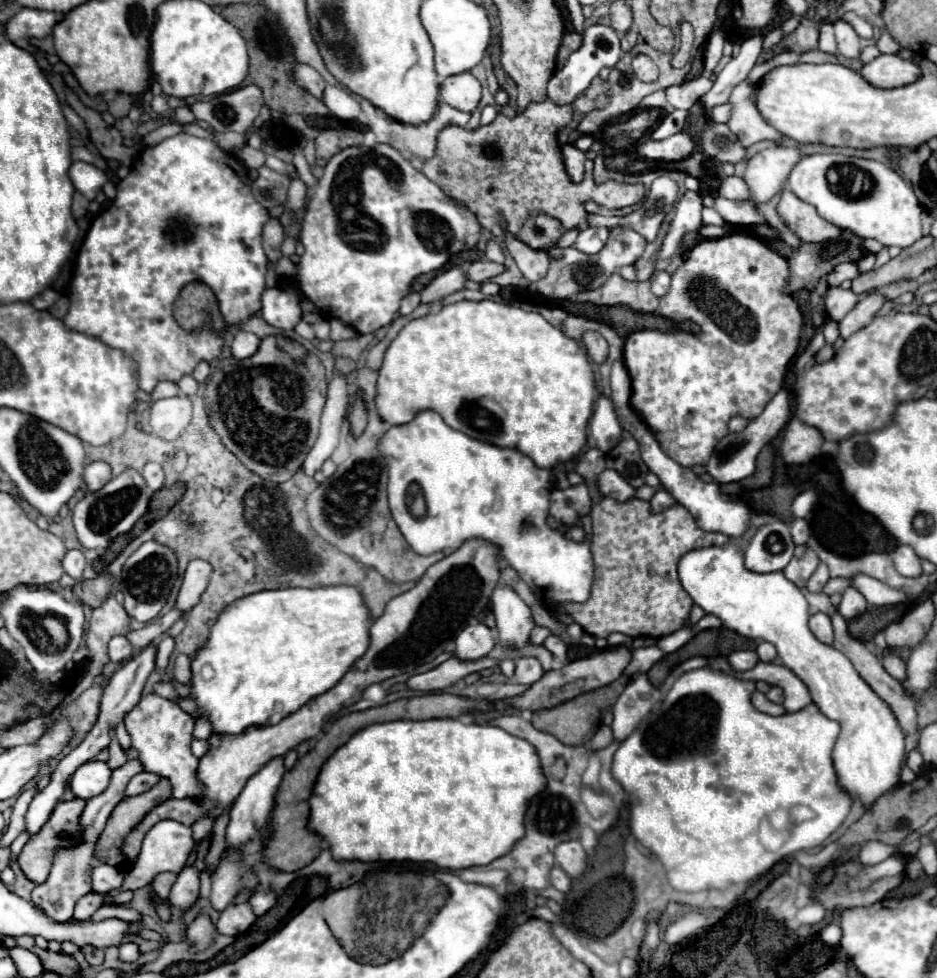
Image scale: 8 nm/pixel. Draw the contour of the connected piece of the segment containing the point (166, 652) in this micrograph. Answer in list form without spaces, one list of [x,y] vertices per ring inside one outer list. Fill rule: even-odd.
[[[163,638],[163,642],[159,644],[159,650],[157,650],[157,662],[155,662],[157,672],[163,674],[167,670],[171,654],[173,654],[173,638]]]

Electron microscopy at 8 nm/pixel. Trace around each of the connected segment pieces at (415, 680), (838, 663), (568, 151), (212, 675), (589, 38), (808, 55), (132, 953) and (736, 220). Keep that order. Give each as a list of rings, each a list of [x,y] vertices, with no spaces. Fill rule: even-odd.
[[[451,656],[447,662],[439,664],[437,668],[425,672],[425,674],[417,674],[411,676],[405,684],[411,690],[419,690],[419,692],[435,692],[435,690],[443,690],[451,684],[455,684],[457,680],[465,678],[471,672],[479,672],[483,668],[493,668],[497,666],[497,662],[489,656],[477,660],[477,662],[461,662],[455,656]]]
[[[729,540],[723,546],[697,548],[683,554],[677,570],[685,592],[695,604],[707,614],[721,618],[727,628],[741,636],[771,642],[777,648],[781,662],[807,684],[821,714],[839,722],[841,732],[833,748],[833,766],[841,790],[853,800],[861,800],[865,808],[871,808],[881,796],[891,794],[901,782],[905,734],[889,704],[863,682],[845,654],[819,642],[811,634],[807,626],[807,600],[801,590],[789,582],[783,572],[757,574],[747,570],[743,548],[735,540]]]
[[[567,144],[561,148],[563,150],[563,158],[565,158],[565,168],[567,168],[567,174],[571,176],[573,182],[581,182],[585,173],[585,153],[581,150],[577,150],[575,146]]]
[[[355,586],[281,588],[249,594],[219,616],[207,644],[191,660],[193,700],[209,716],[215,732],[239,734],[249,726],[277,724],[311,698],[331,690],[347,674],[369,648],[369,626],[369,606]]]
[[[595,24],[595,26],[587,28],[583,32],[583,44],[581,44],[581,48],[575,50],[569,56],[567,64],[561,70],[557,70],[553,74],[553,78],[549,80],[549,84],[547,84],[547,96],[549,96],[549,100],[555,102],[555,104],[559,104],[559,106],[571,104],[583,90],[587,90],[587,86],[591,84],[591,80],[599,74],[599,70],[603,66],[613,68],[621,60],[621,56],[623,56],[623,50],[619,48],[619,34],[611,26]]]
[[[811,50],[811,52],[805,52],[801,54],[801,64],[823,64],[823,62],[833,62],[837,64],[839,62],[839,56],[837,54],[825,54],[821,50]]]
[[[121,944],[119,946],[119,958],[125,962],[135,962],[139,958],[139,950],[135,944]]]
[[[715,198],[713,206],[729,224],[745,224],[745,226],[755,226],[755,224],[765,224],[765,216],[759,212],[755,204],[749,202],[733,202],[725,198]]]

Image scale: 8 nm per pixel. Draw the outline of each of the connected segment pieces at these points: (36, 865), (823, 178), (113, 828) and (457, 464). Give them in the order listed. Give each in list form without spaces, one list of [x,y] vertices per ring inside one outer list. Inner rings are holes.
[[[73,798],[69,802],[59,802],[55,806],[55,810],[51,812],[49,820],[43,824],[43,828],[35,836],[31,836],[31,840],[23,846],[23,852],[19,854],[19,866],[31,882],[41,884],[49,876],[55,852],[59,848],[73,848],[73,846],[83,842],[81,840],[81,822],[79,822],[79,818],[85,810],[85,804],[87,804],[87,800],[81,800],[81,798]]]
[[[813,154],[797,162],[789,176],[789,190],[801,200],[813,204],[817,212],[839,226],[851,230],[861,238],[879,240],[883,246],[907,248],[921,238],[921,206],[913,188],[889,166],[843,154]],[[855,168],[865,174],[855,174]],[[835,174],[835,176],[833,176]],[[859,178],[871,178],[871,188],[861,188]],[[863,192],[863,194],[861,194]]]
[[[161,778],[157,786],[153,786],[151,790],[139,794],[139,796],[131,796],[121,800],[105,830],[101,832],[97,846],[95,846],[95,856],[111,866],[121,866],[127,862],[127,856],[123,852],[123,840],[129,836],[129,832],[161,802],[171,798],[171,782],[167,778]]]
[[[421,412],[417,414],[417,418],[405,426],[391,426],[385,436],[381,438],[381,454],[385,456],[385,464],[389,468],[389,490],[388,504],[391,508],[391,514],[393,514],[393,520],[397,522],[401,534],[405,536],[405,540],[409,542],[409,546],[417,552],[417,554],[433,554],[433,552],[439,552],[439,550],[457,550],[465,540],[471,540],[471,538],[479,538],[479,540],[485,540],[497,548],[501,548],[501,556],[505,558],[505,562],[509,566],[513,566],[519,574],[519,578],[531,588],[531,592],[537,596],[537,600],[541,600],[545,604],[547,610],[551,610],[563,624],[571,624],[573,618],[567,614],[565,610],[565,604],[569,602],[587,602],[589,600],[589,594],[591,594],[591,584],[593,584],[593,556],[591,556],[591,540],[581,540],[581,542],[575,542],[575,540],[569,540],[565,538],[561,532],[553,530],[547,526],[547,510],[549,510],[549,492],[551,492],[551,472],[549,470],[543,470],[543,468],[537,468],[533,464],[531,458],[525,458],[521,452],[517,450],[501,450],[497,446],[489,446],[485,442],[477,442],[465,434],[461,434],[459,430],[453,430],[449,428],[443,418],[437,414],[437,412]]]

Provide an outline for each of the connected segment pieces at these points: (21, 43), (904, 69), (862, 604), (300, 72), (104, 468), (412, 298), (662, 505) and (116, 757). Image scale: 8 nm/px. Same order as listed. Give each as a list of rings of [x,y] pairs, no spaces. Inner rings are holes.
[[[21,8],[11,20],[3,24],[3,32],[15,46],[29,52],[36,52],[29,38],[45,38],[53,32],[53,26],[61,22],[65,16],[61,12],[47,12],[47,10],[33,10]]]
[[[881,54],[861,68],[861,76],[877,88],[907,86],[919,78],[921,70],[917,64],[903,60],[897,54]]]
[[[857,588],[845,590],[843,600],[839,604],[839,614],[849,622],[863,616],[865,612],[867,612],[867,600],[863,598],[863,594]]]
[[[297,64],[293,70],[295,70],[297,84],[301,88],[305,88],[307,92],[311,92],[315,98],[323,100],[323,92],[327,88],[327,82],[321,78],[321,74],[317,74],[317,70],[313,70],[311,66],[305,66],[305,64]]]
[[[91,462],[85,466],[85,484],[91,492],[101,490],[113,478],[111,466],[107,462]]]
[[[411,292],[411,294],[407,294],[407,296],[401,300],[401,310],[399,310],[399,314],[401,314],[401,316],[407,316],[407,314],[411,314],[417,306],[419,306],[419,294],[417,294],[417,292]]]
[[[659,490],[659,492],[655,492],[655,496],[651,498],[651,508],[653,508],[653,512],[663,512],[663,510],[667,510],[667,508],[671,508],[671,506],[675,506],[677,504],[677,500],[667,492],[667,490]]]
[[[113,736],[113,738],[111,738],[111,744],[109,744],[109,762],[107,762],[107,766],[113,770],[113,768],[123,766],[125,762],[127,762],[127,754],[125,754],[123,748],[119,746],[117,738]]]

